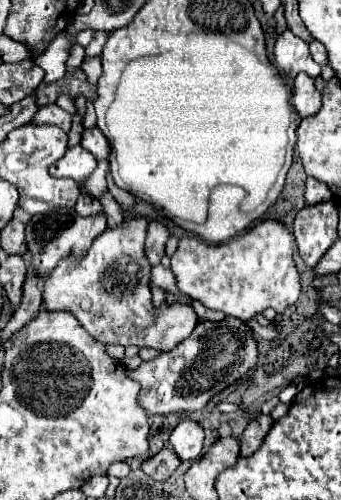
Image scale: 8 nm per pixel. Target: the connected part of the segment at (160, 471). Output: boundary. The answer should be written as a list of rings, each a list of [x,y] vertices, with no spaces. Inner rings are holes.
[[[163,448],[161,452],[157,452],[155,456],[151,456],[149,460],[143,462],[143,472],[155,480],[167,480],[175,470],[177,466],[181,464],[181,460],[177,458],[175,450],[171,448]]]

